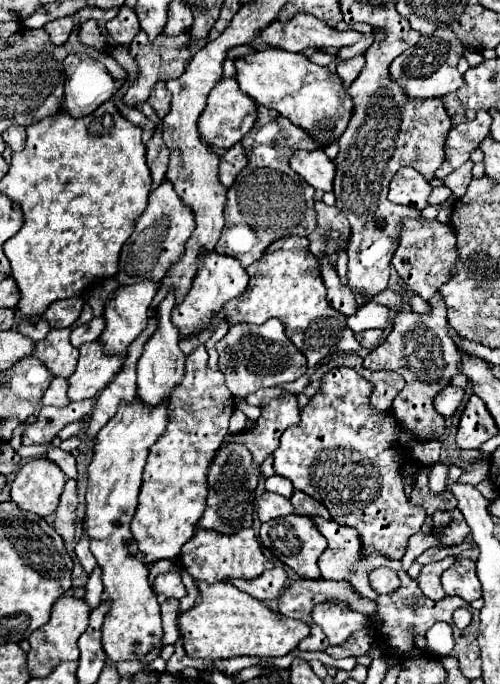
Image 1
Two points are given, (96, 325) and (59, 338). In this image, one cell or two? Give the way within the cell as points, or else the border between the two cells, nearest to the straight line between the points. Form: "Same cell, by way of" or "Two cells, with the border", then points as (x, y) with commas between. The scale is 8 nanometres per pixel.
Two cells, with the border (79, 348), (72, 345), (70, 341), (71, 332), (78, 325), (88, 323), (95, 316)

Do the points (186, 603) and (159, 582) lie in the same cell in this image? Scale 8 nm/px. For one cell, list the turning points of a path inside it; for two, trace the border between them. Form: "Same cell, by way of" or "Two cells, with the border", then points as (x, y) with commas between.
Two cells, with the border (179, 572), (181, 573), (182, 583), (186, 588), (186, 596), (182, 600), (180, 600)

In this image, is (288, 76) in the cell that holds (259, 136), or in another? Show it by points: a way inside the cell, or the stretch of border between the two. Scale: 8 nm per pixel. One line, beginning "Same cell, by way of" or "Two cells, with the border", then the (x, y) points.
Two cells, with the border (257, 104), (276, 110), (277, 114), (288, 118), (294, 125), (302, 127), (318, 143), (321, 143), (322, 147)

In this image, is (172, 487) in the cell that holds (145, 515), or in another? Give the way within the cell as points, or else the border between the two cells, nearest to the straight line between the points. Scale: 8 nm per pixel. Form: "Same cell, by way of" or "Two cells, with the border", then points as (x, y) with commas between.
Same cell, by way of (158, 501)

